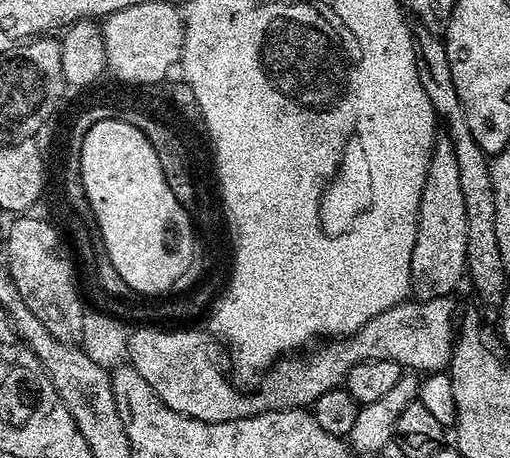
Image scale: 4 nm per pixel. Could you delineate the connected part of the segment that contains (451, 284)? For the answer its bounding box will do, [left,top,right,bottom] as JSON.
[410,139,467,301]

